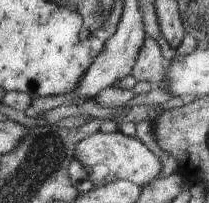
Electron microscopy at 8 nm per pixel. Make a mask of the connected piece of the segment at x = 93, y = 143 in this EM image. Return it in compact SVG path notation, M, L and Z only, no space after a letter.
M97 131L74 145L74 159L77 159L85 170L103 185L113 181L128 180L141 186L155 180L161 170L159 158L139 139L132 138L119 131L103 133Z

